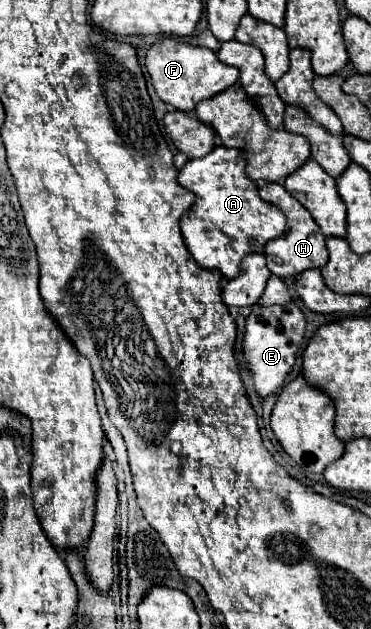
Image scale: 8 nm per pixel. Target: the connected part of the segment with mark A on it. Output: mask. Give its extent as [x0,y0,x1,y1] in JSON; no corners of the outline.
[179,147,285,279]

